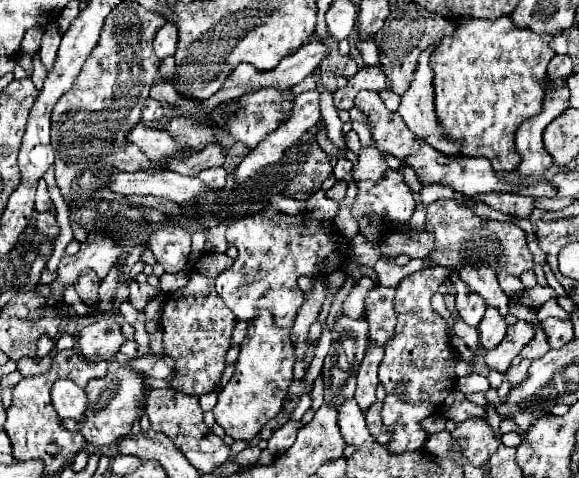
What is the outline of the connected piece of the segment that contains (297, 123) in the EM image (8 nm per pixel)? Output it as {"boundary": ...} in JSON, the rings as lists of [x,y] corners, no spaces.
{"boundary":[[[311,90],[311,92],[299,94],[299,96],[293,100],[293,108],[289,110],[287,118],[285,118],[283,122],[279,122],[277,130],[273,130],[271,134],[267,134],[265,140],[261,140],[261,142],[259,142],[259,144],[257,144],[257,146],[255,146],[255,148],[253,148],[253,150],[233,168],[235,182],[241,184],[241,182],[253,178],[253,176],[255,176],[259,170],[263,170],[265,166],[279,162],[281,156],[283,156],[283,152],[285,152],[293,142],[297,142],[297,140],[301,138],[303,132],[307,132],[309,128],[313,128],[313,126],[317,124],[319,118],[321,118],[321,114],[319,114],[319,92],[313,92],[313,90]]]}

